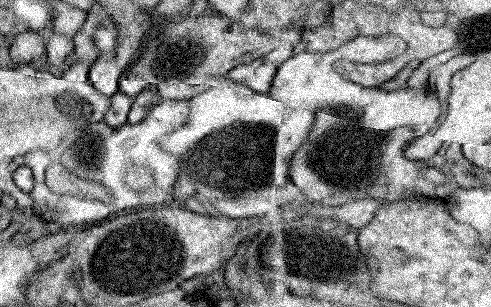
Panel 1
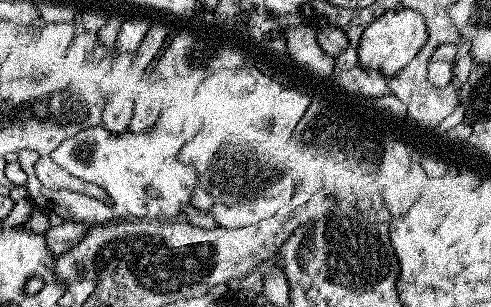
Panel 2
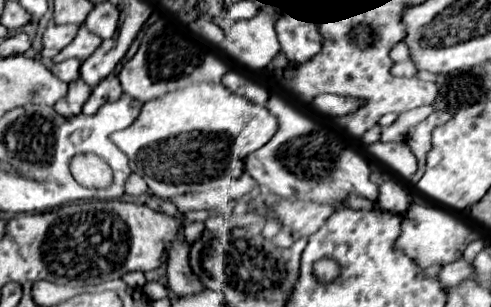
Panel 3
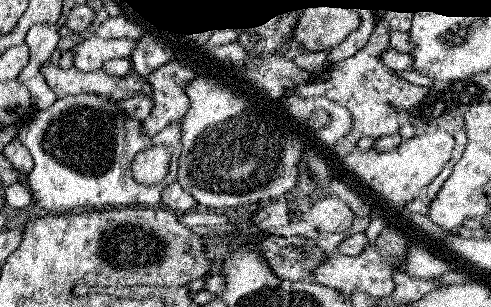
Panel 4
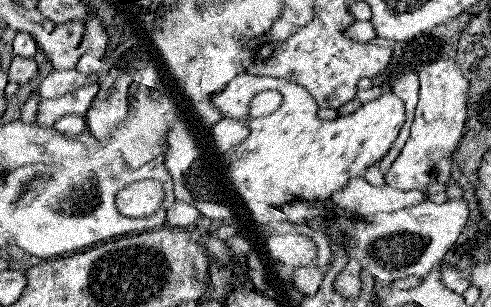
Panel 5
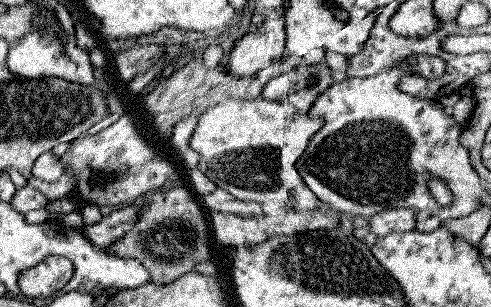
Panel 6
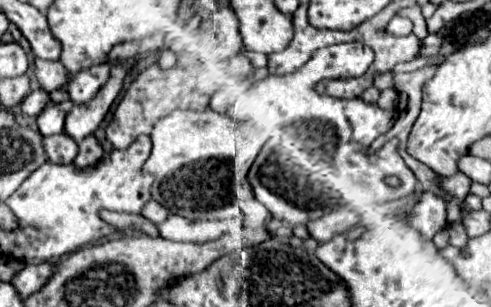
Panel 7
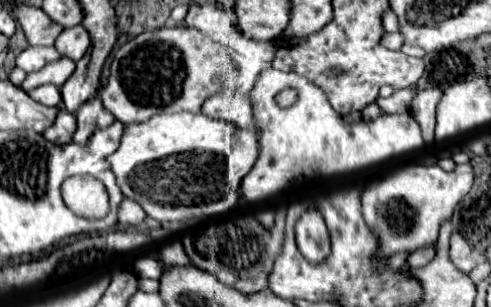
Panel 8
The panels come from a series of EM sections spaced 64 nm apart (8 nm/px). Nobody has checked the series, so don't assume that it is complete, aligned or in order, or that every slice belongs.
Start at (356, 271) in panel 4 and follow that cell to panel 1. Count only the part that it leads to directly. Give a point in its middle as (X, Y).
(420, 257)

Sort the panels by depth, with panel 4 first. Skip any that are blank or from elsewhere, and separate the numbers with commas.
4, 5, 8, 3, 1, 2, 7, 6

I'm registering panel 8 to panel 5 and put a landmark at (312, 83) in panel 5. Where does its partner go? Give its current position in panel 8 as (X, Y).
(327, 82)

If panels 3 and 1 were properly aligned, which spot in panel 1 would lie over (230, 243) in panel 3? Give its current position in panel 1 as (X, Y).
(286, 240)

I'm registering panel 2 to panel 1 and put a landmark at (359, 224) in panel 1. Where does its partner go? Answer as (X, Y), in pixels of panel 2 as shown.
(397, 212)

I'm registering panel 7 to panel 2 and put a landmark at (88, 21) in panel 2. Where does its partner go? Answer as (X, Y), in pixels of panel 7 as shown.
(37, 77)

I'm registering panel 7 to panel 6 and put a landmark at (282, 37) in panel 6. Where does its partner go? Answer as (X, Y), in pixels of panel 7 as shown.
(230, 33)

